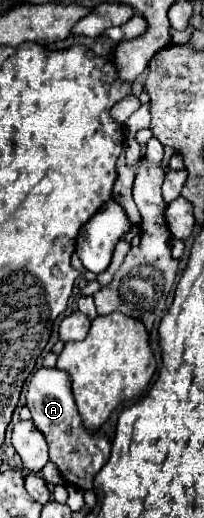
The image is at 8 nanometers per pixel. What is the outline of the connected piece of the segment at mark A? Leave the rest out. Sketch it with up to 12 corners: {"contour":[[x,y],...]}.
{"contour":[[40,368],[26,406],[64,480],[90,490],[110,456],[82,428],[70,378]]}

